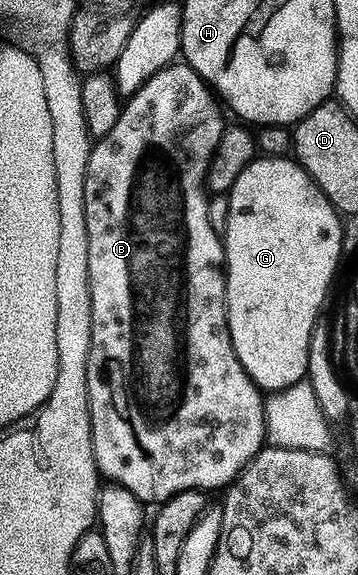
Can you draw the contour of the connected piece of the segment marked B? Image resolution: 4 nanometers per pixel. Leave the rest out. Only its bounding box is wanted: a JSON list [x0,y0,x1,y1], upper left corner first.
[83,60,267,504]

